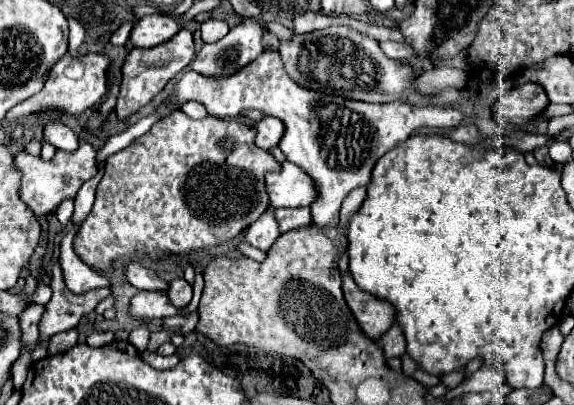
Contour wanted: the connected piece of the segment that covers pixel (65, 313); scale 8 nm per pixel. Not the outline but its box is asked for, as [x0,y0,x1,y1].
[39,266,111,338]

